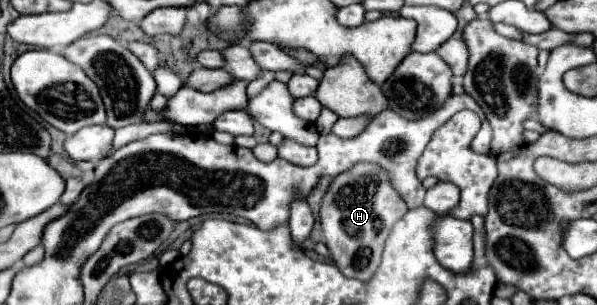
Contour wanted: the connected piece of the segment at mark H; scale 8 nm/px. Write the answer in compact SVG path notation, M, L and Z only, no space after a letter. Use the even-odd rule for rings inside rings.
M360 162L348 172L334 176L320 206L320 226L336 266L348 278L368 280L380 266L384 242L392 226L406 214L406 204L392 188L388 172L376 164Z

